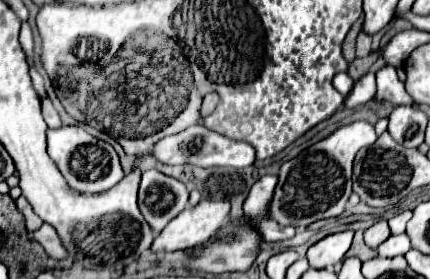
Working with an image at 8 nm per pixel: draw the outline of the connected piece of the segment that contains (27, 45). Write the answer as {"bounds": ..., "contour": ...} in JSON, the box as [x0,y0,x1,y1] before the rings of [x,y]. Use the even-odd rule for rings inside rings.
{"bounds":[21,23,33,63],"contour":[[[29,23],[21,25],[21,47],[27,53],[27,59],[31,63],[31,55],[33,55],[33,37],[31,37],[31,27]]]}

